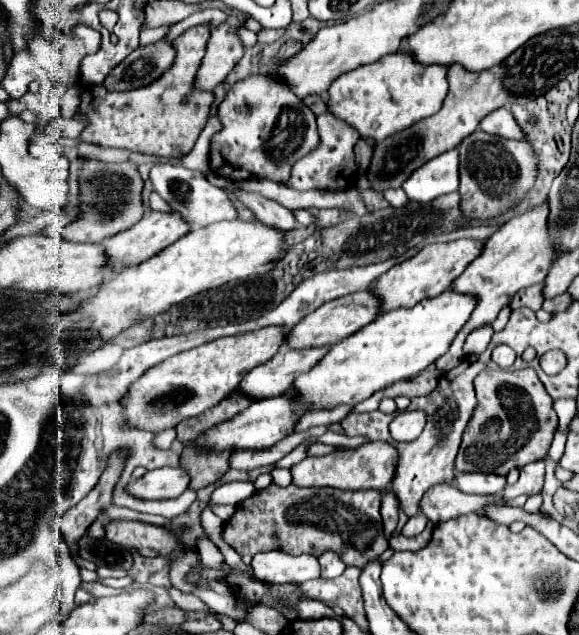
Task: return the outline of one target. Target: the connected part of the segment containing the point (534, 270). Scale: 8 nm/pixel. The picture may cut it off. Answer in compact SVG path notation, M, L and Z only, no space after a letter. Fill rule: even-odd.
M546 202L526 210L520 216L514 216L510 222L500 226L500 230L484 244L484 254L480 254L480 258L476 258L476 262L472 262L472 266L468 266L464 274L456 278L456 282L452 282L450 286L450 290L460 290L460 294L476 294L476 310L472 312L472 318L468 318L466 326L460 328L460 334L456 334L452 346L448 348L448 354L440 356L434 362L440 374L448 372L452 366L456 366L456 362L464 358L462 344L472 330L492 322L498 316L500 308L504 308L520 288L528 288L546 278L552 260L554 260L554 240L548 234Z

